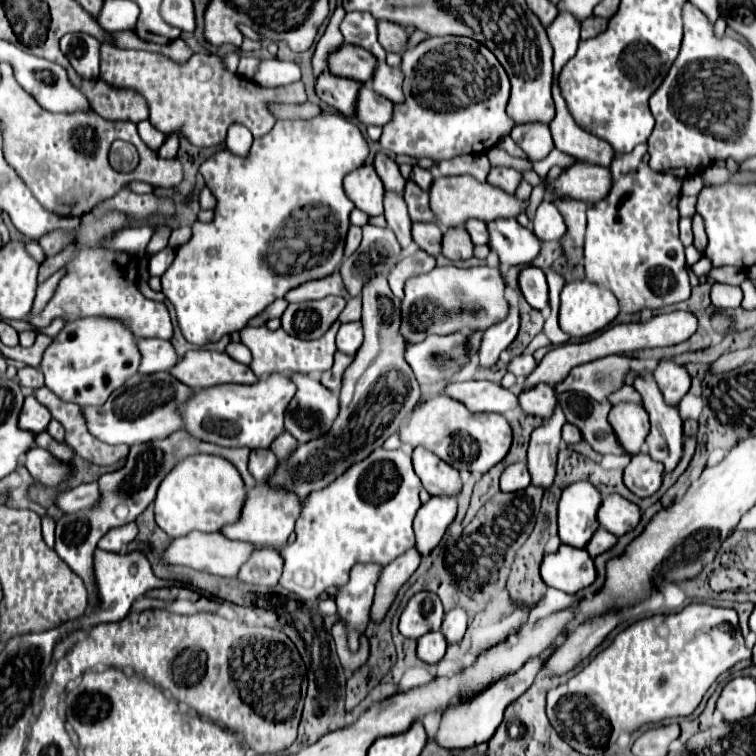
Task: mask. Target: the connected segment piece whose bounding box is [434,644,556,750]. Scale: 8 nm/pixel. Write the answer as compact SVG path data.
M556 644L546 650L544 654L540 654L538 658L526 662L518 672L494 682L488 690L480 692L476 698L468 700L468 702L456 702L452 704L444 714L442 714L442 720L440 720L440 728L434 736L434 740L438 742L438 746L446 748L446 750L464 750L464 748L472 748L472 746L478 746L482 742L488 742L492 738L492 734L496 732L496 728L500 726L502 722L502 716L504 716L504 710L510 702L514 702L518 696L522 696L530 684L534 682L534 678L540 674L542 666L544 666L544 660L556 650Z

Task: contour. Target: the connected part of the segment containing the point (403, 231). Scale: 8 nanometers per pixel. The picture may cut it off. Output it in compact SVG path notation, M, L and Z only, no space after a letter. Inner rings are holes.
M386 190L386 196L384 196L384 216L386 216L386 222L388 222L390 230L396 234L400 246L408 248L412 244L412 234L410 234L412 220L408 216L406 202L404 202L404 198L400 194Z

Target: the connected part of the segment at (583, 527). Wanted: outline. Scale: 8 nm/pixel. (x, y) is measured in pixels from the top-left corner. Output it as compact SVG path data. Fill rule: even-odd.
M590 482L570 484L558 504L558 532L562 544L584 548L600 528L596 512L602 504L600 492Z

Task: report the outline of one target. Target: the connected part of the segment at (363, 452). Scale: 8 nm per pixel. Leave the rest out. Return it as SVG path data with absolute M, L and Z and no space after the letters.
M382 274L364 284L362 326L364 344L344 372L340 414L330 428L330 434L296 446L292 456L286 462L280 462L268 478L272 484L286 486L300 498L306 498L314 490L326 488L332 480L344 474L348 466L364 460L380 448L388 436L398 432L402 420L406 420L420 402L420 386L412 374L412 368L404 362L408 342L400 338L400 300L394 298L386 276Z

